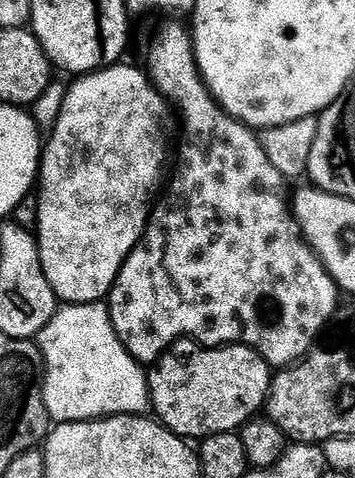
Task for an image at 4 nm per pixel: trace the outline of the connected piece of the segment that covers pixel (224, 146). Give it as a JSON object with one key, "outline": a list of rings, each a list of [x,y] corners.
{"outline":[[[165,23],[153,35],[153,40],[149,43],[149,48],[145,51],[144,70],[147,72],[149,80],[153,82],[157,92],[165,99],[166,104],[171,105],[181,114],[181,153],[179,159],[181,164],[177,167],[177,172],[173,175],[173,180],[169,183],[169,192],[160,199],[152,208],[145,230],[141,233],[141,240],[134,247],[127,257],[127,261],[121,266],[121,271],[117,274],[117,280],[113,282],[107,296],[108,312],[111,325],[118,335],[119,341],[126,347],[127,353],[131,355],[135,362],[140,365],[152,365],[174,346],[176,339],[181,339],[184,335],[194,335],[201,345],[244,345],[258,351],[270,368],[280,369],[288,367],[304,358],[310,349],[316,344],[318,335],[325,330],[330,319],[339,306],[339,288],[337,282],[330,277],[329,271],[321,264],[321,259],[313,250],[308,239],[301,234],[301,228],[297,226],[290,208],[281,200],[281,183],[283,177],[271,161],[267,161],[267,155],[263,153],[263,147],[258,132],[245,123],[240,123],[234,115],[229,115],[217,104],[209,92],[209,86],[201,78],[201,71],[195,61],[193,52],[193,37],[188,26],[181,23]]]}

